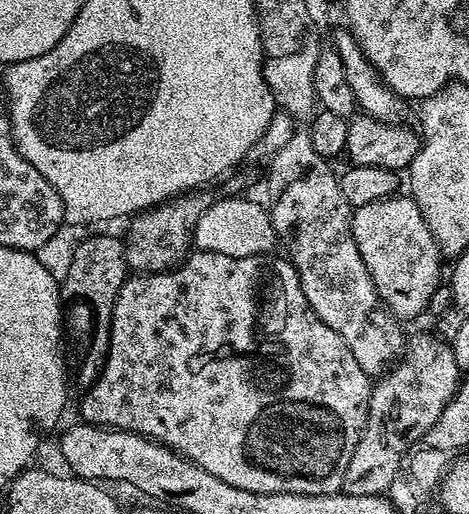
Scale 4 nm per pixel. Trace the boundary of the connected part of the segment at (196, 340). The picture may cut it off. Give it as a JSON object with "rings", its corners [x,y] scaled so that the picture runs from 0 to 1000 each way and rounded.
{"rings":[[[420,484],[416,490],[403,492],[373,523],[352,525],[350,531],[292,531],[288,537],[275,539],[262,560],[252,568],[252,584],[243,591],[239,640],[232,646],[232,689],[222,720],[209,732],[205,743],[177,761],[175,770],[179,770],[179,776],[171,782],[171,805],[179,813],[173,815],[190,829],[228,829],[241,837],[275,837],[288,844],[303,846],[307,852],[324,852],[333,860],[343,860],[350,868],[360,868],[375,881],[392,885],[394,891],[403,891],[414,903],[439,911],[439,918],[448,918],[448,926],[465,926],[465,934],[473,934],[482,942],[499,942],[499,949],[525,949],[525,957],[542,957],[544,961],[727,959],[733,951],[738,903],[746,903],[746,887],[759,870],[759,854],[776,839],[780,809],[785,807],[785,780],[793,768],[795,745],[789,741],[789,732],[780,724],[772,724],[772,716],[763,716],[763,700],[755,700],[755,685],[746,685],[738,661],[729,661],[729,654],[721,654],[721,646],[712,646],[712,638],[697,634],[674,613],[670,599],[661,599],[661,591],[652,584],[652,568],[644,568],[644,553],[640,551],[635,529],[623,519],[620,508],[612,500],[586,502],[586,498],[588,494],[580,490],[533,498],[482,498],[473,496],[471,490]]]}

